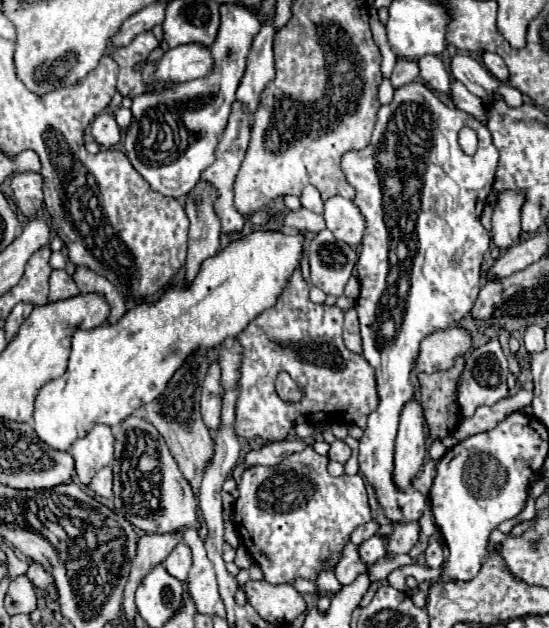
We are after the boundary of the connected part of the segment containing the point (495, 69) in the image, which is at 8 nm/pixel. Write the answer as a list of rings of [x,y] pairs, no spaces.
[[[484,53],[484,65],[496,79],[500,79],[502,83],[508,81],[508,67],[506,67],[506,63],[504,63],[504,59],[500,55]]]

